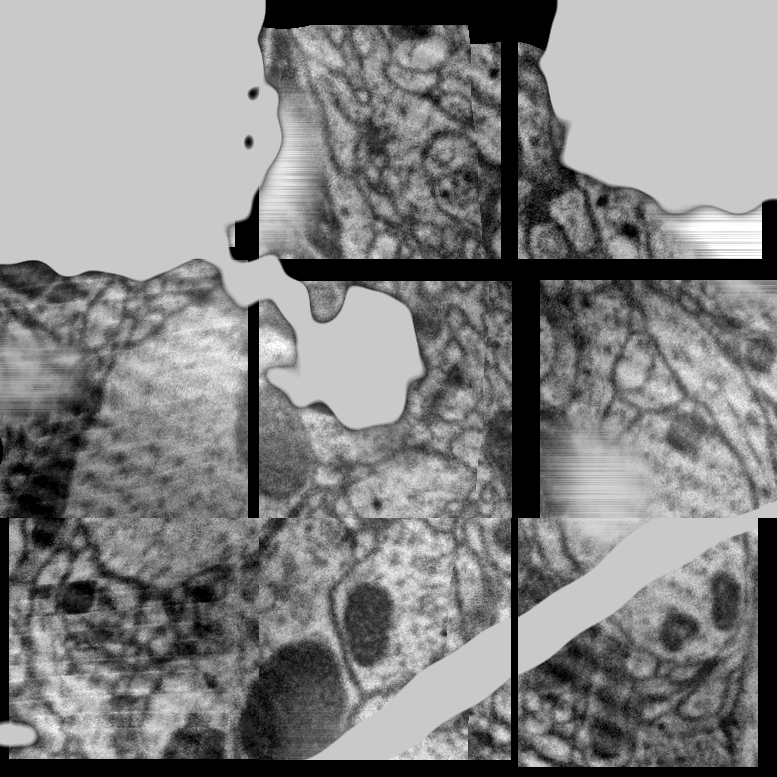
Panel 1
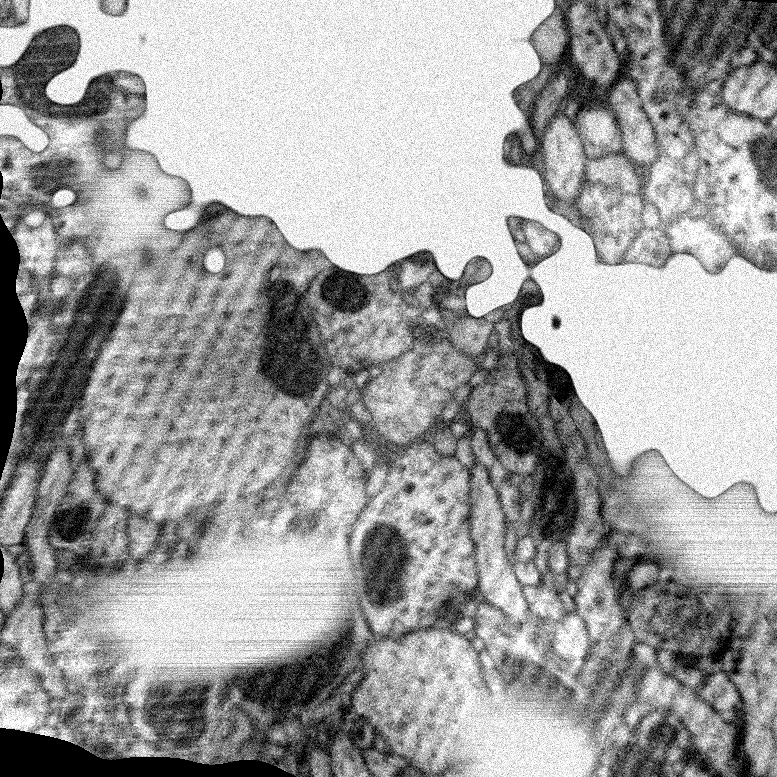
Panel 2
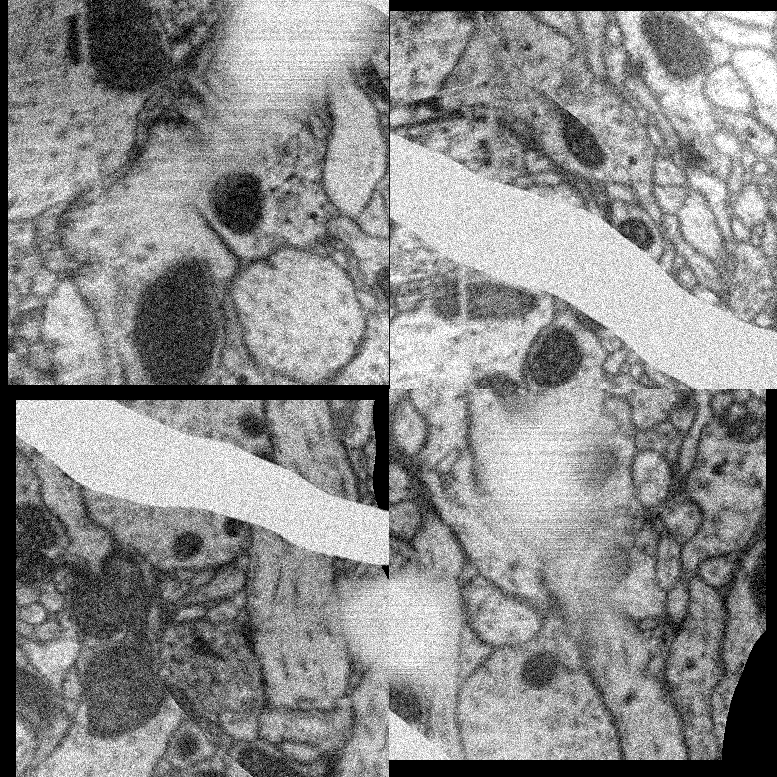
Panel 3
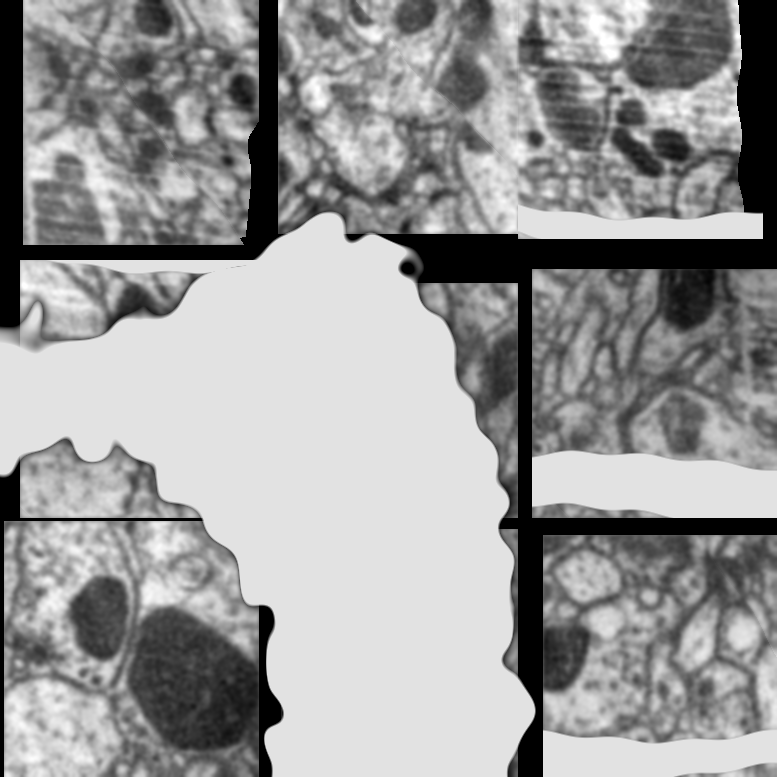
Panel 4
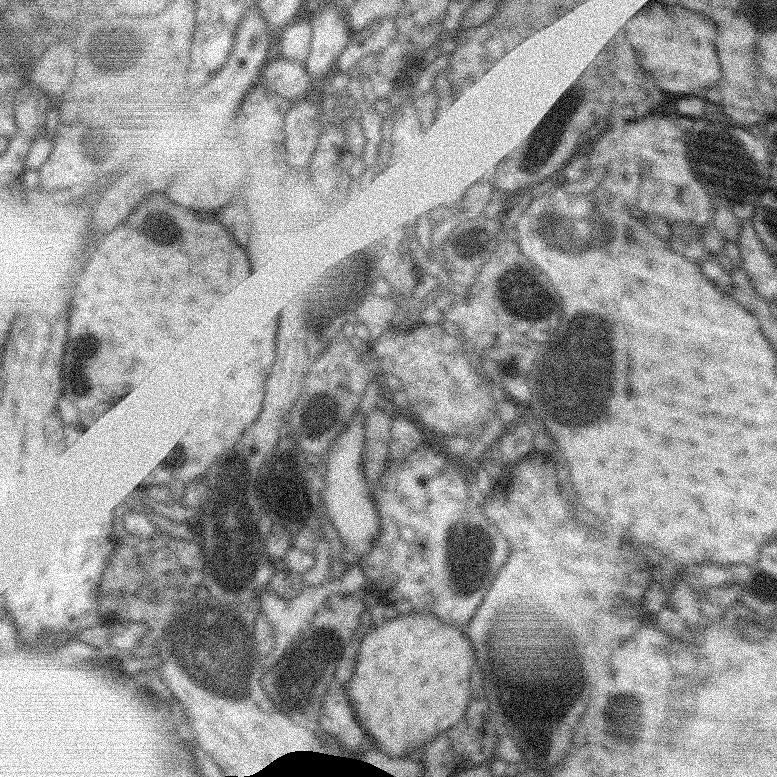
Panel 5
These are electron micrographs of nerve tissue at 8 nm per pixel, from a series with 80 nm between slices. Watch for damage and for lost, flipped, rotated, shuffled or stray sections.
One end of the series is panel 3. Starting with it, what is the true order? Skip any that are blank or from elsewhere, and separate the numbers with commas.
3, 5, 1, 2, 4

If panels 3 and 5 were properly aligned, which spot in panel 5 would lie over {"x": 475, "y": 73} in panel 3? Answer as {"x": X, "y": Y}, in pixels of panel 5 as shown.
{"x": 629, "y": 71}

